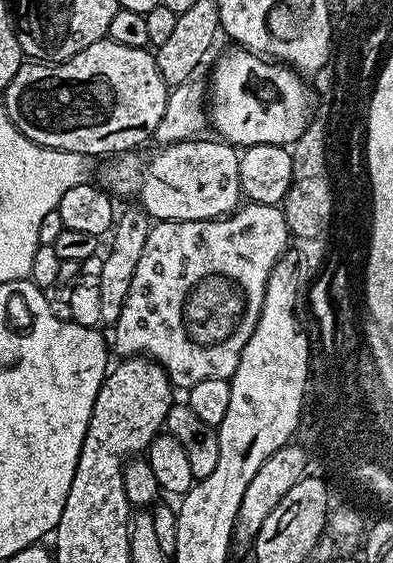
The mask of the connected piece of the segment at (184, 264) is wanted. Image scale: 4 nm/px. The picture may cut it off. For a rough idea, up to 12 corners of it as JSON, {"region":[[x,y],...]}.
{"region":[[281,205],[155,221],[112,326],[178,388],[233,379]]}

